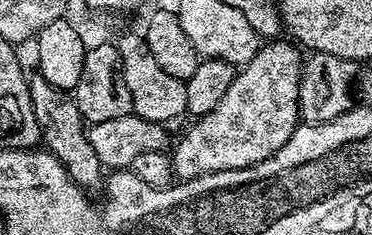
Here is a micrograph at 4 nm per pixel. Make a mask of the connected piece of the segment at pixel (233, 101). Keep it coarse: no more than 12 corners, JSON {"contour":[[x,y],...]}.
{"contour":[[267,41],[173,147],[195,179],[273,157],[300,126],[304,56]]}

